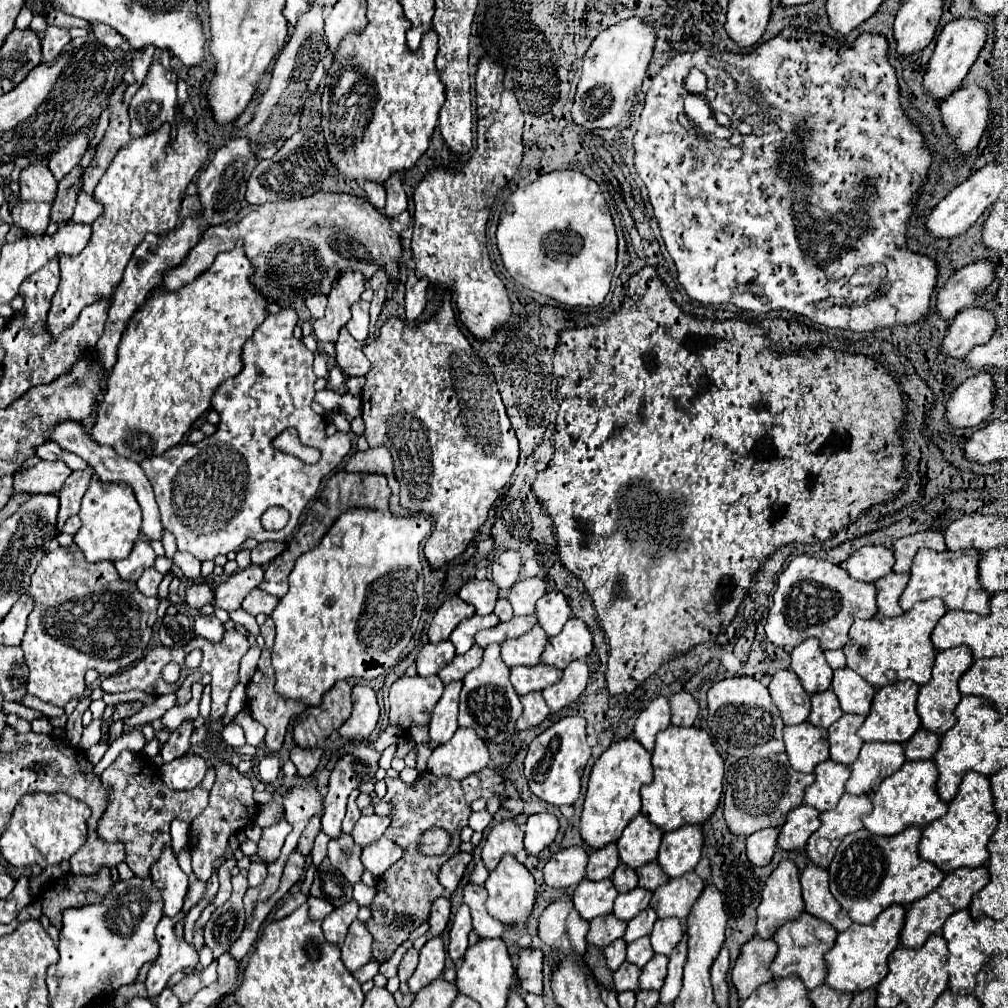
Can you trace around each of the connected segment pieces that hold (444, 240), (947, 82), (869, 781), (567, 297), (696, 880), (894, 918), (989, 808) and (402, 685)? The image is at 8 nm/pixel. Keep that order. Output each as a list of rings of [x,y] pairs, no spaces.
[[[484,57],[478,65],[476,73],[476,113],[478,113],[478,129],[476,129],[476,149],[468,163],[460,169],[432,169],[414,189],[414,237],[412,237],[412,253],[416,263],[416,277],[428,279],[432,285],[452,287],[454,303],[458,307],[458,317],[466,325],[466,329],[480,341],[488,341],[494,333],[506,325],[512,317],[512,303],[508,291],[500,277],[492,271],[490,255],[486,249],[486,221],[494,203],[496,193],[516,175],[524,147],[522,147],[522,125],[524,115],[518,107],[518,99],[512,91],[504,87],[504,71],[492,59]]]
[[[958,17],[944,25],[944,29],[940,31],[936,39],[936,49],[928,63],[928,73],[924,75],[924,85],[934,99],[944,101],[948,95],[952,95],[952,91],[960,87],[962,79],[966,77],[966,73],[978,59],[980,49],[984,47],[986,35],[988,35],[988,25],[974,17]]]
[[[864,743],[858,759],[852,763],[852,775],[846,781],[846,791],[852,795],[868,795],[878,785],[894,775],[906,761],[900,743]]]
[[[552,171],[514,191],[502,209],[496,239],[506,271],[520,285],[570,307],[594,307],[606,299],[618,239],[604,191],[584,173]]]
[[[688,871],[682,877],[670,879],[666,885],[654,891],[650,907],[658,913],[660,919],[678,917],[684,919],[694,905],[696,897],[702,893],[704,881],[698,877],[696,871]]]
[[[890,905],[876,917],[876,921],[868,925],[852,923],[846,931],[842,931],[834,943],[834,947],[826,953],[828,975],[826,983],[836,991],[858,993],[862,989],[876,987],[888,975],[888,957],[900,943],[900,931],[904,927],[906,909],[902,905]]]
[[[966,773],[960,785],[958,795],[948,803],[948,813],[932,825],[926,825],[920,839],[920,857],[932,861],[944,873],[950,873],[958,867],[978,867],[986,865],[990,859],[988,841],[998,827],[998,811],[994,805],[994,795],[990,789],[988,777],[980,773]]]
[[[400,677],[390,687],[390,725],[398,725],[404,733],[412,727],[428,727],[432,709],[444,693],[440,677]]]

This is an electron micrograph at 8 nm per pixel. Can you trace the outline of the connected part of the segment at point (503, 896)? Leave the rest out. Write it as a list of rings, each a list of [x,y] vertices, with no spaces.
[[[502,857],[498,869],[494,869],[486,881],[486,889],[488,889],[488,913],[500,921],[506,927],[522,927],[526,929],[528,917],[536,905],[536,881],[532,877],[532,873],[518,863],[514,857]]]

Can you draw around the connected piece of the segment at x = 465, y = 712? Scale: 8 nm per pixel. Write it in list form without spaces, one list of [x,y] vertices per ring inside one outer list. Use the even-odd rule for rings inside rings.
[[[492,645],[484,649],[484,659],[480,667],[472,669],[472,673],[464,677],[464,687],[460,693],[458,725],[472,727],[478,733],[478,737],[482,737],[482,741],[486,743],[502,743],[516,731],[516,721],[520,713],[522,703],[510,683],[510,669],[500,659],[500,645]]]

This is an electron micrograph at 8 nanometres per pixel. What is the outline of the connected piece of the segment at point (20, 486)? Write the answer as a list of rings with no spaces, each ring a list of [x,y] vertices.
[[[40,461],[26,471],[14,473],[12,495],[20,493],[56,493],[60,491],[64,479],[72,471],[62,461]]]

